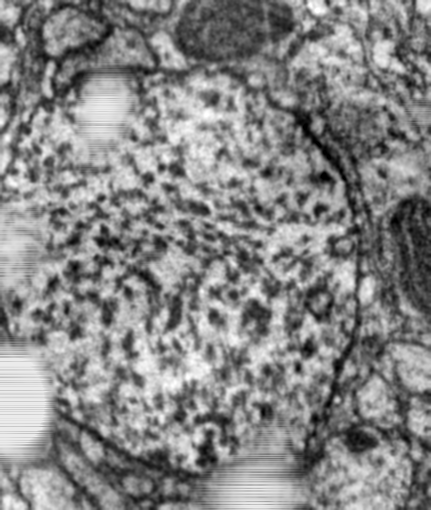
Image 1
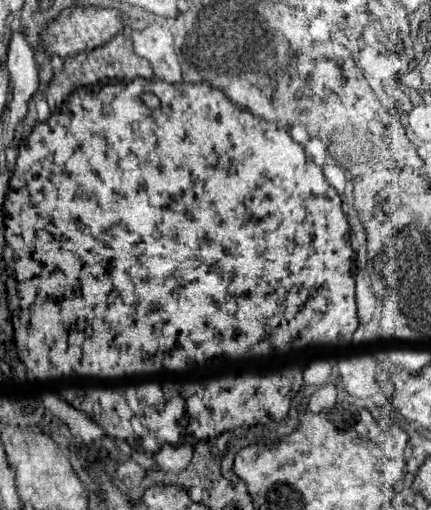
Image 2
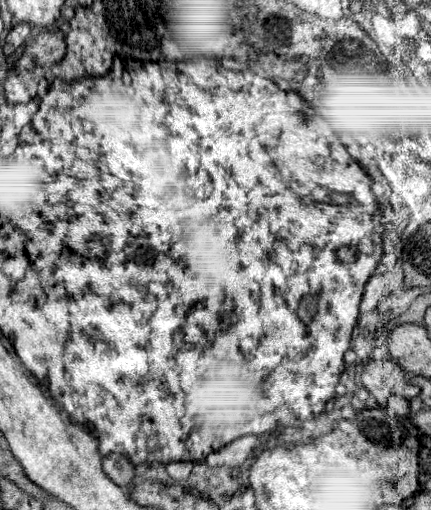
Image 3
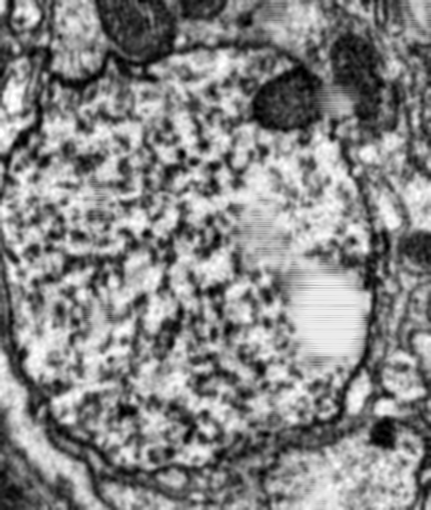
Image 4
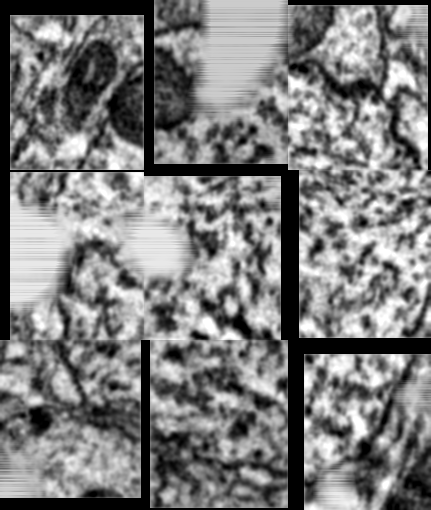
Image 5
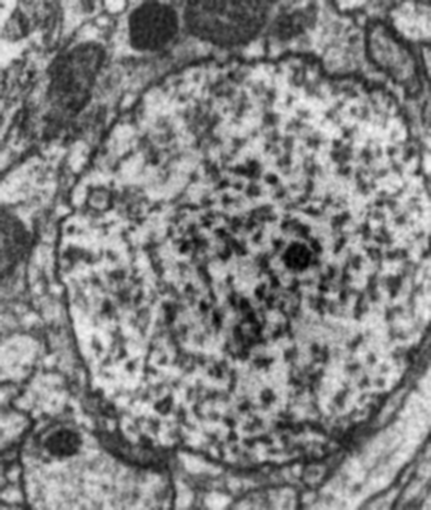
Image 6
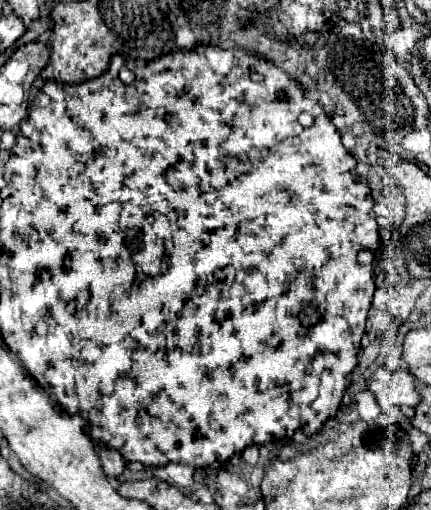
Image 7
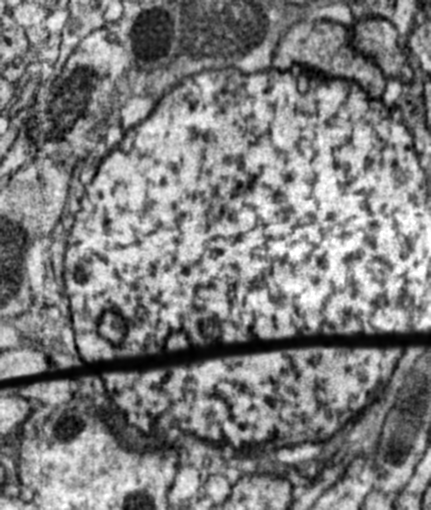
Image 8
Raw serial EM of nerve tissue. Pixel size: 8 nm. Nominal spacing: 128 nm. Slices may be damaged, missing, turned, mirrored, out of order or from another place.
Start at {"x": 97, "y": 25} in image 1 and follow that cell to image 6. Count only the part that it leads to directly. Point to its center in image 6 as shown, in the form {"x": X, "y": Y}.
{"x": 389, "y": 53}

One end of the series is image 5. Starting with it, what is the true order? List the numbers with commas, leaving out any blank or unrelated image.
5, 4, 7, 3, 6, 8, 1, 2

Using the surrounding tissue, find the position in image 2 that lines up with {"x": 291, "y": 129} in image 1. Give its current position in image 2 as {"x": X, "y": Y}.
{"x": 295, "y": 148}

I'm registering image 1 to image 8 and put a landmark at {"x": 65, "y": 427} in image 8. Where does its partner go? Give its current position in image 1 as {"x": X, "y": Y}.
{"x": 369, "y": 439}

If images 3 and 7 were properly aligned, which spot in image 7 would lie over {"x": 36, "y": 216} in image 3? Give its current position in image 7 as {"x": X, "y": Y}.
{"x": 38, "y": 230}

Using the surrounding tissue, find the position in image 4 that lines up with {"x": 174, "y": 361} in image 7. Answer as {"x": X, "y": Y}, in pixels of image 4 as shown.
{"x": 167, "y": 369}

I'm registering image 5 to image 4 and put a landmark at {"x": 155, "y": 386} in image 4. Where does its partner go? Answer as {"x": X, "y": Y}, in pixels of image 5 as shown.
{"x": 278, "y": 382}

